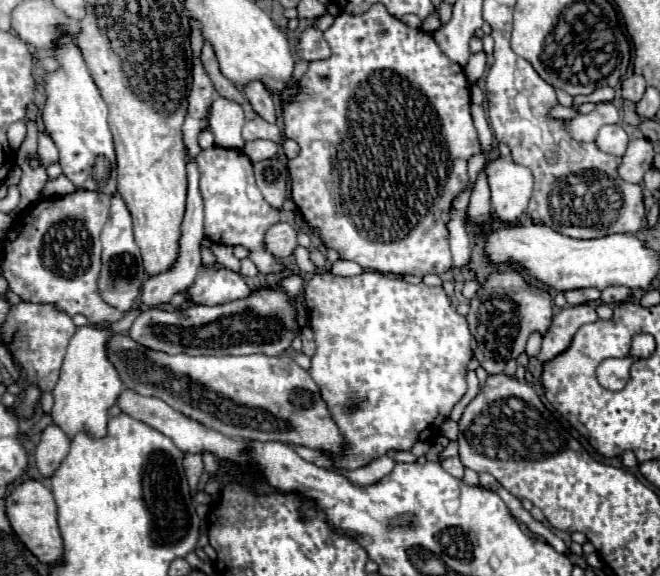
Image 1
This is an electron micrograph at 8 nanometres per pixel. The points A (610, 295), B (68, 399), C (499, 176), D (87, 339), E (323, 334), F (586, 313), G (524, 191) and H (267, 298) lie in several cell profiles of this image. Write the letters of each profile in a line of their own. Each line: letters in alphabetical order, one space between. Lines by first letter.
A
B D
C G
E
F
H

